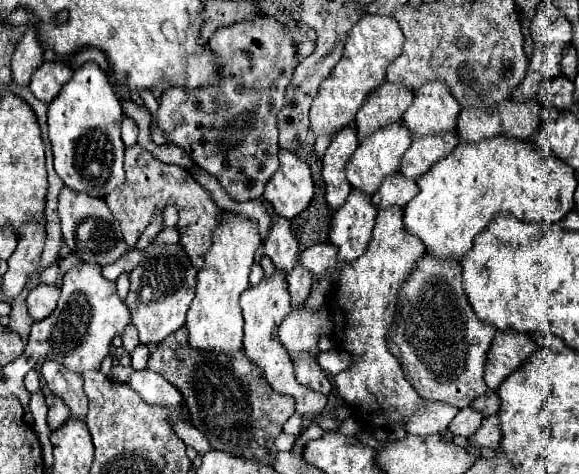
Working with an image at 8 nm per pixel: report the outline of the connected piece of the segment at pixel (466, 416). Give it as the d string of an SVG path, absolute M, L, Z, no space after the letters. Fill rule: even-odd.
M463 408L463 410L457 412L457 416L453 418L453 422L449 424L447 430L449 430L451 434L455 434L455 436L465 436L465 438L469 438L469 436L475 434L475 430L479 428L481 420L483 420L481 412L473 410L473 408Z

